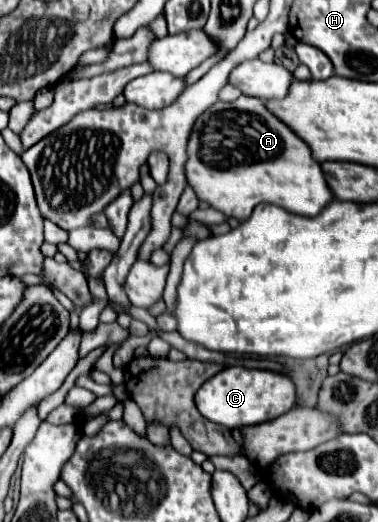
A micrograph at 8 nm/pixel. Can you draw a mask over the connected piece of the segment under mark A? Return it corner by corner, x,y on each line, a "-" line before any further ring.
242,95
232,103
218,101
196,119
196,125
192,127
188,139
188,159
184,163
184,175
186,183
192,185
200,201
206,201
210,207
238,221
248,219
258,203
272,203
296,215
314,217
324,209
324,205
328,205
328,201
332,201
332,193
326,185
320,163
312,159
310,147
300,137
296,137
280,119
276,119
264,107
262,99
248,95

